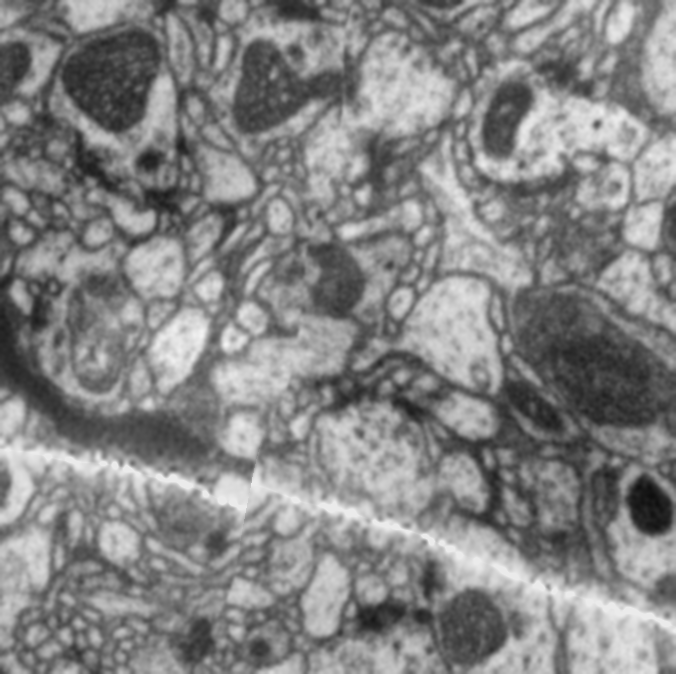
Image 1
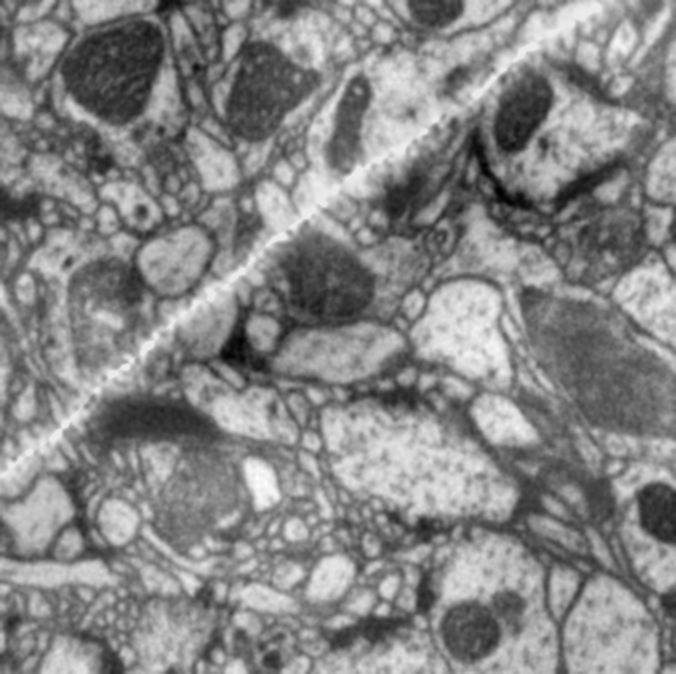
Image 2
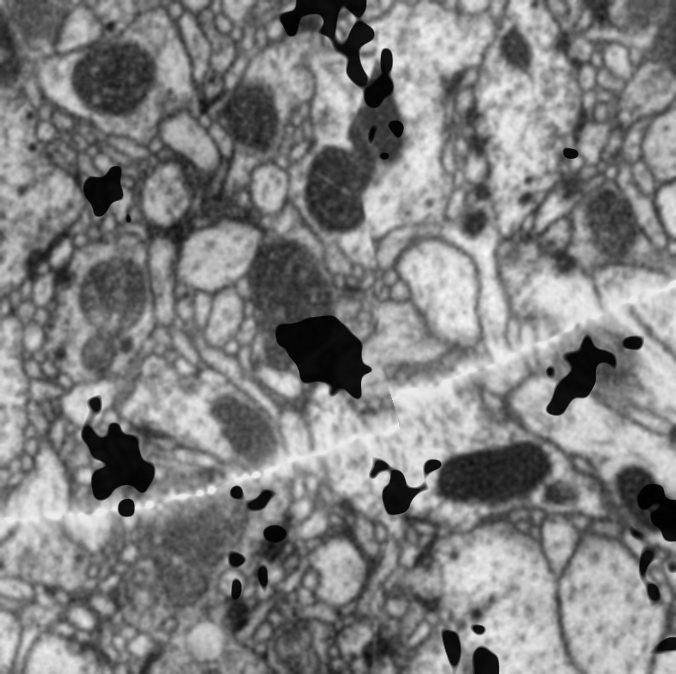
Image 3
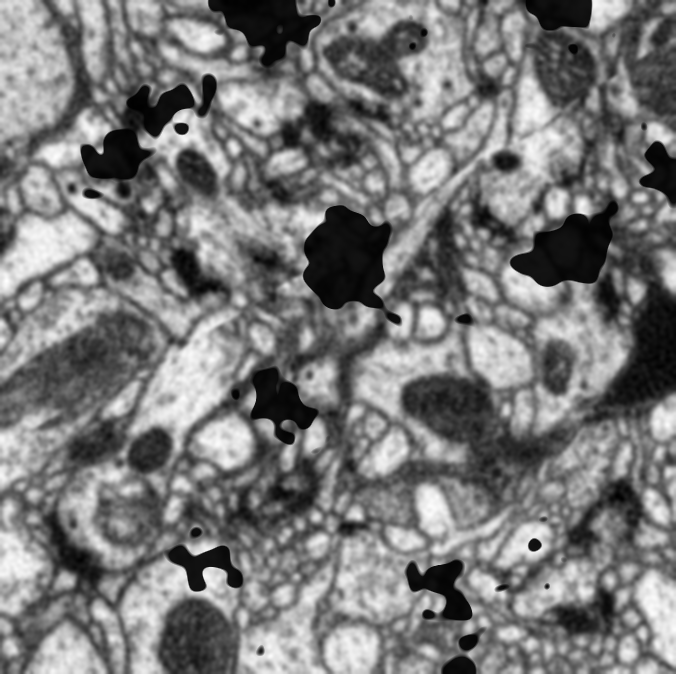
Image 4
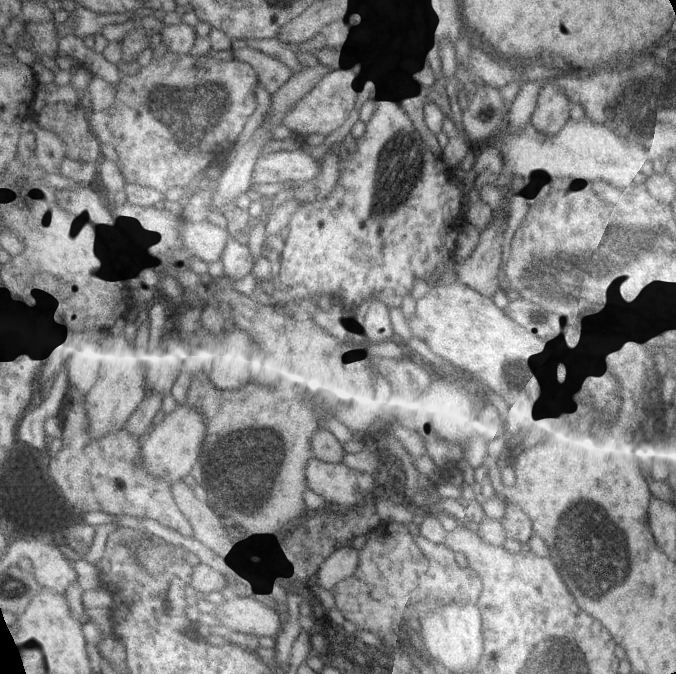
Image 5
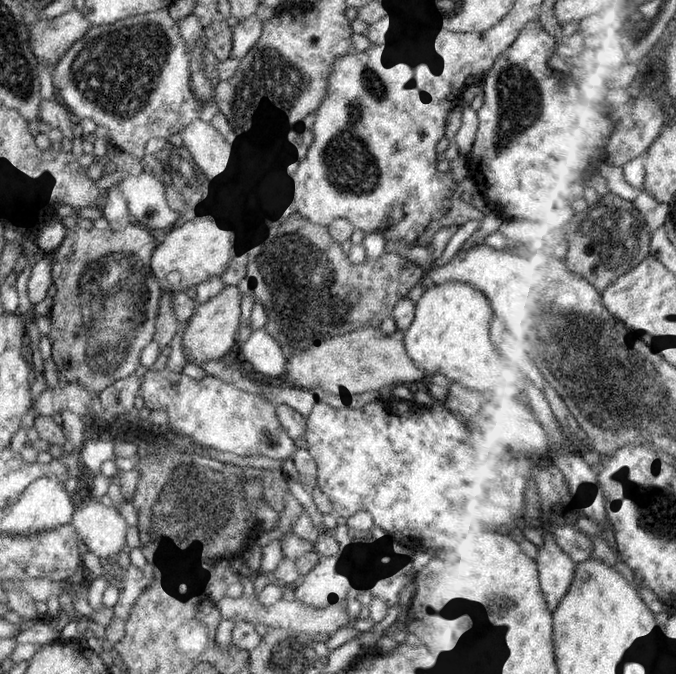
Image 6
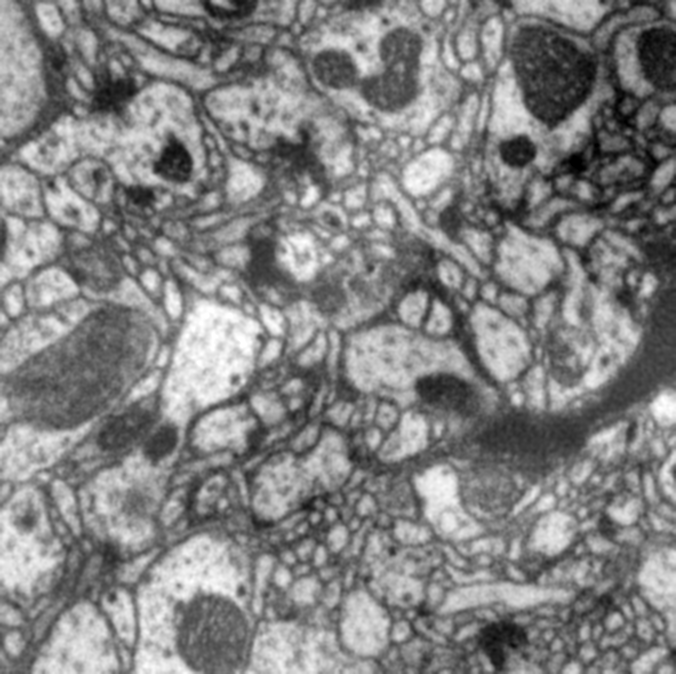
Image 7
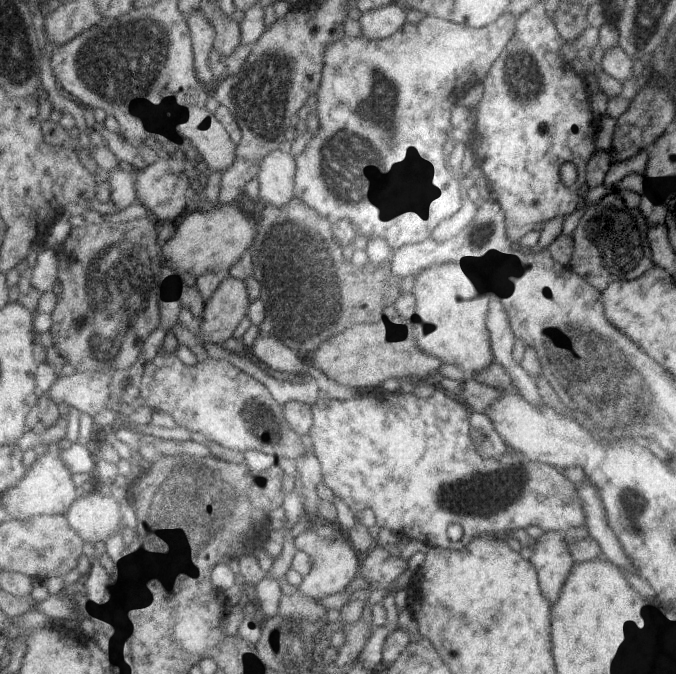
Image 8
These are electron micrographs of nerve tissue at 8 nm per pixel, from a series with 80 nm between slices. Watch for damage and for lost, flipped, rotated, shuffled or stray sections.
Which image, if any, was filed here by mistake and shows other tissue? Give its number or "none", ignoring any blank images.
none

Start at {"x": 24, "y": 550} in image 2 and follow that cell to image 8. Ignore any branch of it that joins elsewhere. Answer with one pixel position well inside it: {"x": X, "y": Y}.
{"x": 48, "y": 490}

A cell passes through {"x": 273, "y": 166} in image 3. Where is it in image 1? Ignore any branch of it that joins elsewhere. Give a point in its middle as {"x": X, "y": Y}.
{"x": 279, "y": 219}

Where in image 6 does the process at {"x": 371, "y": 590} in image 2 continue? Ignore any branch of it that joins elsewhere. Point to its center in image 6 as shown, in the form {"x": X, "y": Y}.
{"x": 290, "y": 615}

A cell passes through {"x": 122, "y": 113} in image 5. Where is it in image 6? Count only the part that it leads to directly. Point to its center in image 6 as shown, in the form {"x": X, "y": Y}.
{"x": 286, "y": 76}

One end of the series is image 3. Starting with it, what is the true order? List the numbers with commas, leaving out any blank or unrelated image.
3, 8, 6, 2, 1, 7, 4, 5

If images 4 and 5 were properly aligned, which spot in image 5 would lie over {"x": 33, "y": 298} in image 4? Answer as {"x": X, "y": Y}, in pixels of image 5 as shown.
{"x": 602, "y": 192}

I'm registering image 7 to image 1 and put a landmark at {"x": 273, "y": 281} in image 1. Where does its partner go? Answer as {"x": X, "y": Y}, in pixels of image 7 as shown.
{"x": 392, "y": 272}

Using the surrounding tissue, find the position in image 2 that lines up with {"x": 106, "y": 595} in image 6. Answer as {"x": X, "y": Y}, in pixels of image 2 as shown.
{"x": 116, "y": 583}

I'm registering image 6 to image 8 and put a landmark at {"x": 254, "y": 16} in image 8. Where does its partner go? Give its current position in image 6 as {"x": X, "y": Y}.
{"x": 252, "y": 22}

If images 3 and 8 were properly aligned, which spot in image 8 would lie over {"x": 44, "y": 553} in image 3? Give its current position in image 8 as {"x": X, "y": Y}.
{"x": 37, "y": 540}

